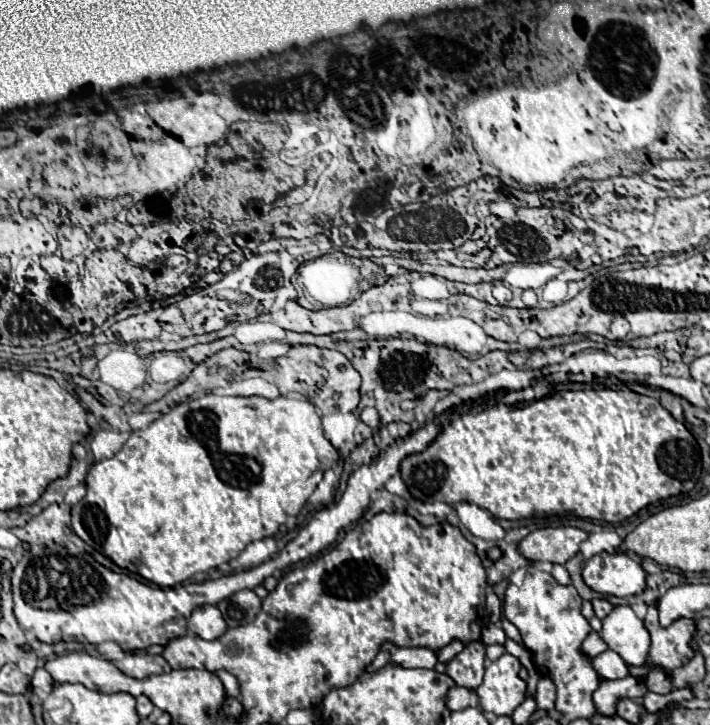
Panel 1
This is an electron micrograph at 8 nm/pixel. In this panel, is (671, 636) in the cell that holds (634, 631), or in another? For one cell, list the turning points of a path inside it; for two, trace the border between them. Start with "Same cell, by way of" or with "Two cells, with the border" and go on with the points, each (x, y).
Two cells, with the border (629, 667), (643, 667), (650, 652), (651, 637), (643, 620)

